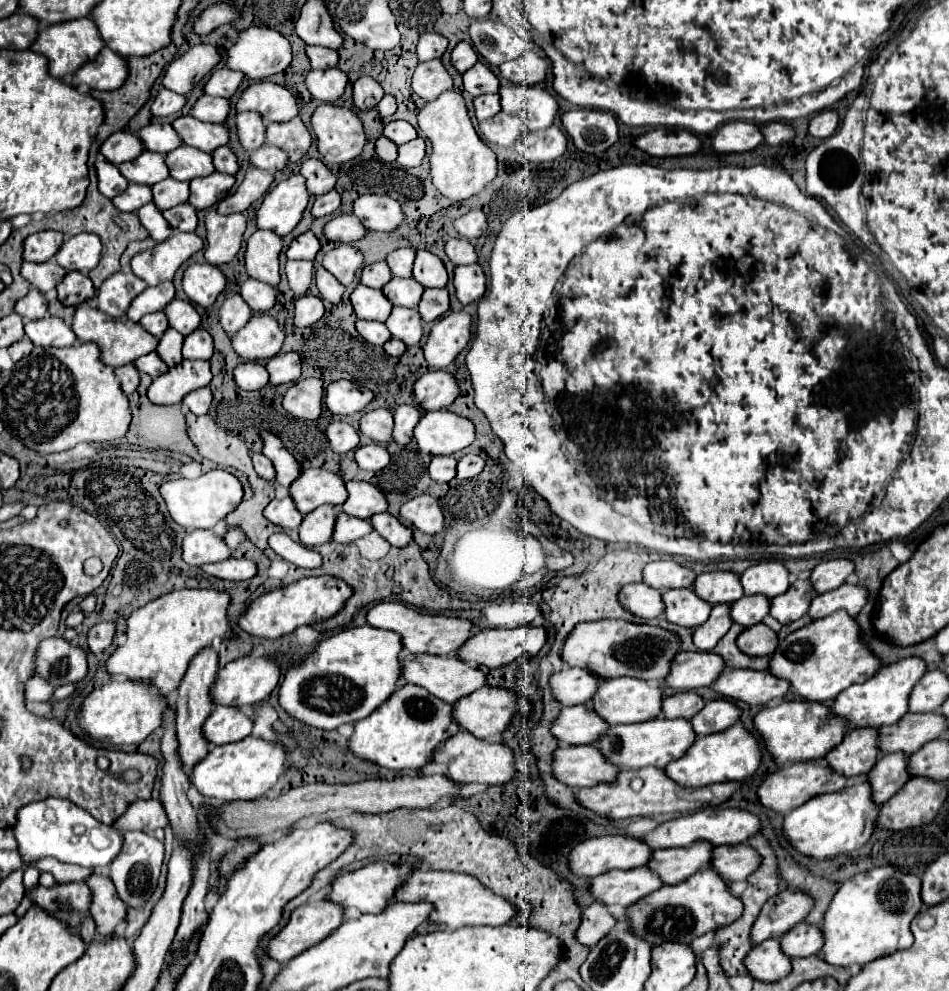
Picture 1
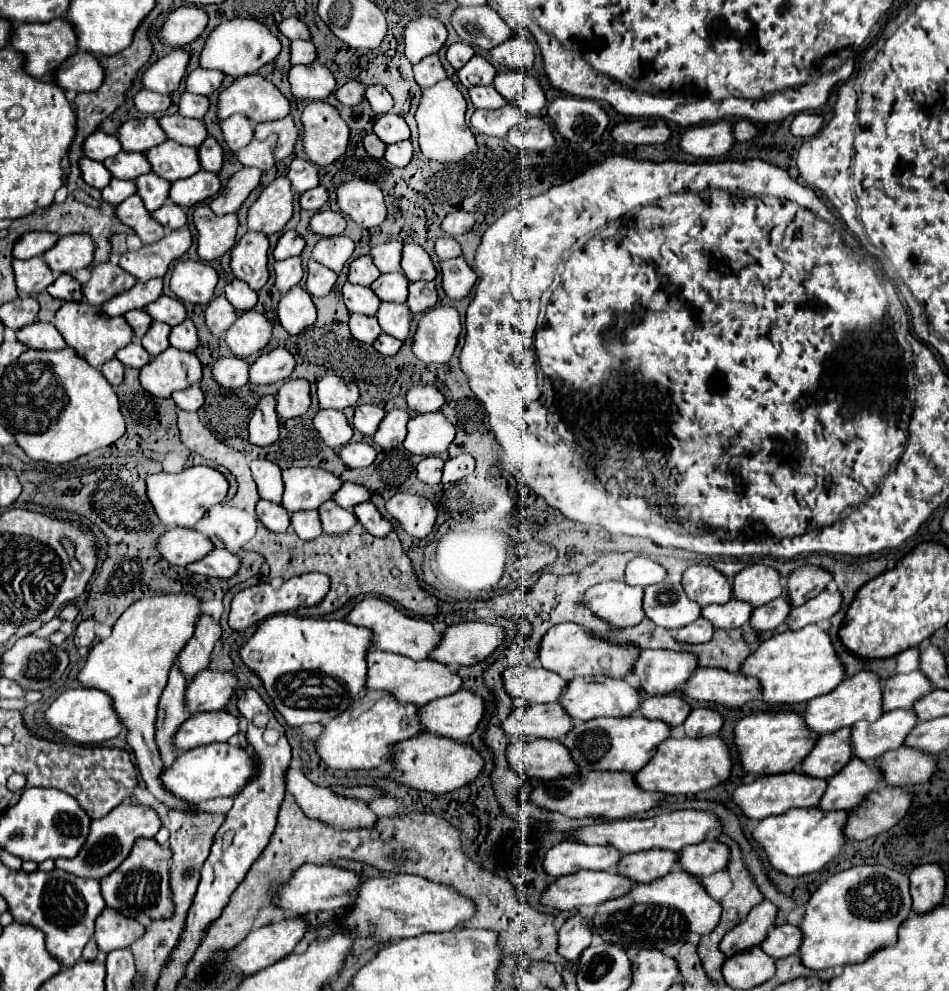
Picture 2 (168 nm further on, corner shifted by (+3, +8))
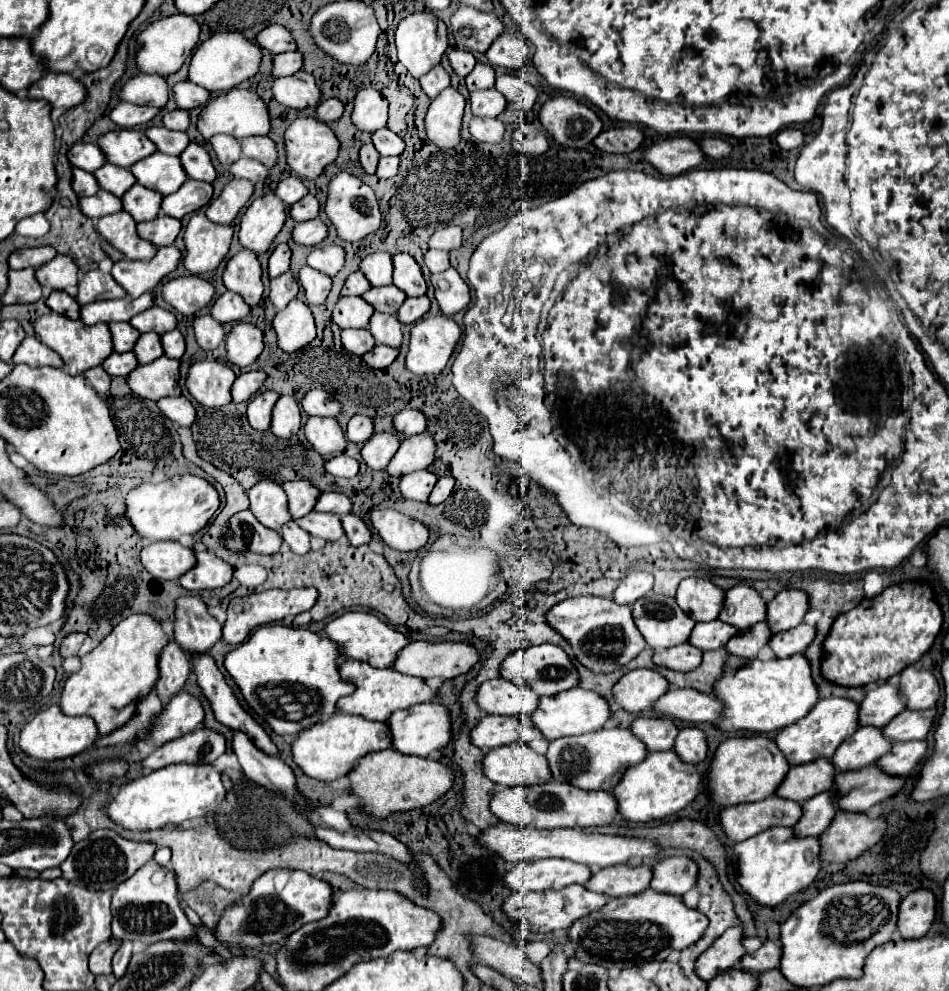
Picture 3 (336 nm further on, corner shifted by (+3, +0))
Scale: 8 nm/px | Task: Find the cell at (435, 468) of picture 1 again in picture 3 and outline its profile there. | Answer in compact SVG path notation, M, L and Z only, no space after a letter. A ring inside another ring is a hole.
M421 469L421 471L415 471L415 473L409 473L409 475L401 477L399 489L407 499L427 501L435 483L437 483L437 475L433 475L427 469Z

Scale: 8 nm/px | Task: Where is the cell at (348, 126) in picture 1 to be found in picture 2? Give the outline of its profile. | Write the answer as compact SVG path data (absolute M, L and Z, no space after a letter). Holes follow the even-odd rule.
M311 101L301 113L301 123L307 161L323 167L345 153L349 127L327 101Z

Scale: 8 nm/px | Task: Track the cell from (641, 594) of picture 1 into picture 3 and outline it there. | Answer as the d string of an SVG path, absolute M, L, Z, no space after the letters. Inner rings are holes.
M581 595L565 599L547 613L547 623L569 639L577 661L595 673L615 671L647 647L645 639L641 639L641 633L637 631L637 625L633 623L631 607L619 605L605 597Z

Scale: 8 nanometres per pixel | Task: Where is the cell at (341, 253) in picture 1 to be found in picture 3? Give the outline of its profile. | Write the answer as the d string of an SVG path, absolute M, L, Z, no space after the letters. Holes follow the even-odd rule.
M319 245L309 253L307 265L335 277L345 265L345 249L341 245Z

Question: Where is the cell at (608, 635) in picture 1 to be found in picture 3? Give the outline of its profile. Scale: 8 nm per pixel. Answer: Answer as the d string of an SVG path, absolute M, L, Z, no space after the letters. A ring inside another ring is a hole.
M549 643L519 649L519 651L511 653L501 663L501 677L513 679L515 683L519 683L523 687L531 687L533 691L537 691L537 695L555 695L559 691L579 685L579 673L577 673L577 667L571 663L569 655L561 647L549 645Z

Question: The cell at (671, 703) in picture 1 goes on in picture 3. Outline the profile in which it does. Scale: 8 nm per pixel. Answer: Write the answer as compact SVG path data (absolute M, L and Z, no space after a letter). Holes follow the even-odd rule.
M637 717L631 725L631 731L647 745L649 751L673 749L679 733L675 721L665 717Z

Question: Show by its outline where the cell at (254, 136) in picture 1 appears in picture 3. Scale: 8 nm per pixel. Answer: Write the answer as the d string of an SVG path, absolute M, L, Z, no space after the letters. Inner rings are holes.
M213 135L213 139L209 139L209 141L223 165L231 165L241 157L241 141L239 139L233 139L231 135Z

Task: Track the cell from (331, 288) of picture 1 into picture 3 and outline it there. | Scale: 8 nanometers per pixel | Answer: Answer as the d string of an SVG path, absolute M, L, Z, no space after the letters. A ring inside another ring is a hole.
M303 267L299 271L299 281L305 289L305 303L307 305L321 305L325 303L329 291L331 291L331 277L311 269L311 267Z

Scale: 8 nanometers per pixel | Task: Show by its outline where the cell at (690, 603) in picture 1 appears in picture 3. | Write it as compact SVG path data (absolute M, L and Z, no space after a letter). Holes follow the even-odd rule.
M649 591L649 595L633 603L633 619L647 645L653 649L685 643L695 625L673 597L657 595L655 591Z

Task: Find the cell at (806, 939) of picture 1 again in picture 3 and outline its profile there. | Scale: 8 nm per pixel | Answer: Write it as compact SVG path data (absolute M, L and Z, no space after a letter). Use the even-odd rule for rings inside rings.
M765 941L759 951L743 955L741 965L745 967L745 971L753 971L753 973L777 969L781 965L781 945L775 941Z

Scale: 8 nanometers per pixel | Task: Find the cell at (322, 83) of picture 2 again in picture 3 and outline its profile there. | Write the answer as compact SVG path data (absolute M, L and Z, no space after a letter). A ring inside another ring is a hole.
M299 71L293 77L275 79L273 95L285 107L305 109L305 107L319 105L321 89L317 87L317 81L313 79L313 75Z

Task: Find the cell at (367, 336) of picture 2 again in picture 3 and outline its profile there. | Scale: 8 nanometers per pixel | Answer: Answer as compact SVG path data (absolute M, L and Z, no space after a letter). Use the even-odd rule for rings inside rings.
M343 329L341 341L343 341L343 347L355 355L365 355L375 347L373 335L369 335L369 329Z

